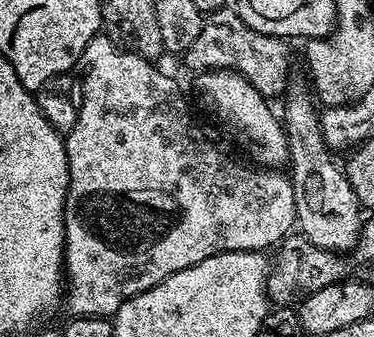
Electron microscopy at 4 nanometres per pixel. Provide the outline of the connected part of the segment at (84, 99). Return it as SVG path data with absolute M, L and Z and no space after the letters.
M102 32L84 48L77 64L82 70L78 119L64 138L70 173L64 208L64 286L78 316L110 318L141 290L208 256L237 250L269 251L269 246L277 247L295 229L298 220L289 177L274 168L241 166L213 146L186 115L181 88L154 66L151 59L122 49Z

